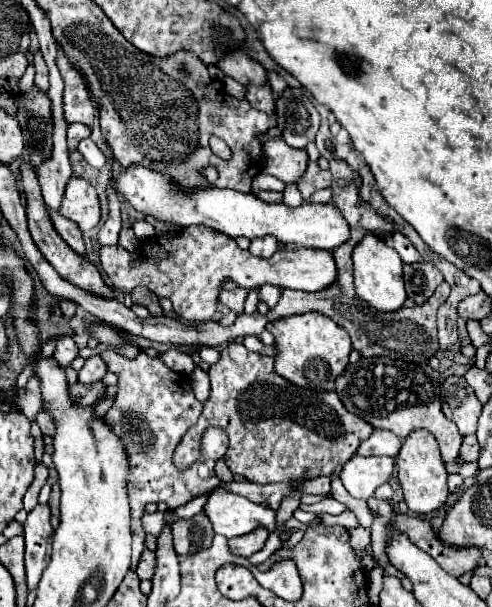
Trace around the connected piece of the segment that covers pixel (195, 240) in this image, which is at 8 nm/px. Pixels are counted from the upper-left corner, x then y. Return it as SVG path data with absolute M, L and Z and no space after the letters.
M182 228L180 232L154 234L140 242L140 252L136 254L130 254L122 246L102 246L100 262L118 290L132 292L136 286L146 286L158 298L172 300L174 312L188 322L204 322L216 314L224 282L234 282L246 290L274 284L302 292L318 292L336 280L332 252L286 246L272 258L256 258L212 228Z

